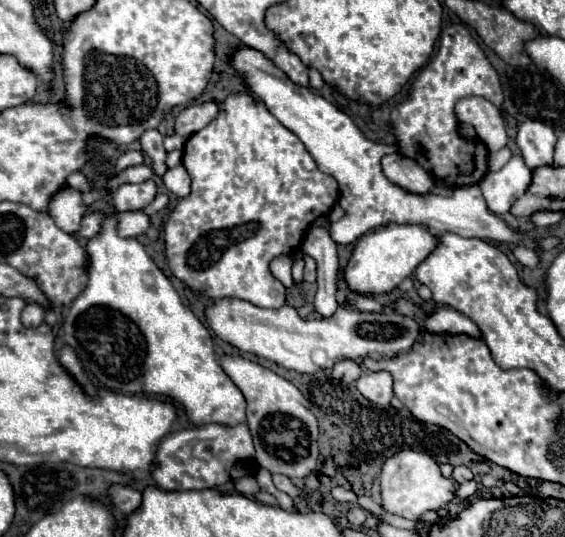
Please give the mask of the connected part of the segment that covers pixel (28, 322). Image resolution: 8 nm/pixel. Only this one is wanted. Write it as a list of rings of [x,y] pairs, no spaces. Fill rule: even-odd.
[[[30,303],[30,305],[24,307],[24,311],[22,311],[22,323],[26,327],[38,327],[42,321],[44,321],[44,309],[40,305]]]

